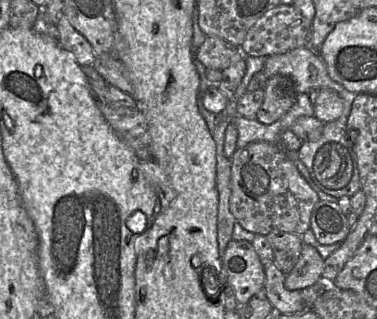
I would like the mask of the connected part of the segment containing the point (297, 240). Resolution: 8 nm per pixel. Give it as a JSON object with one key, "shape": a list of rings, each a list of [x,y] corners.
{"shape":[[[280,232],[266,235],[274,252],[274,263],[285,275],[296,265],[303,246],[302,237]]]}

